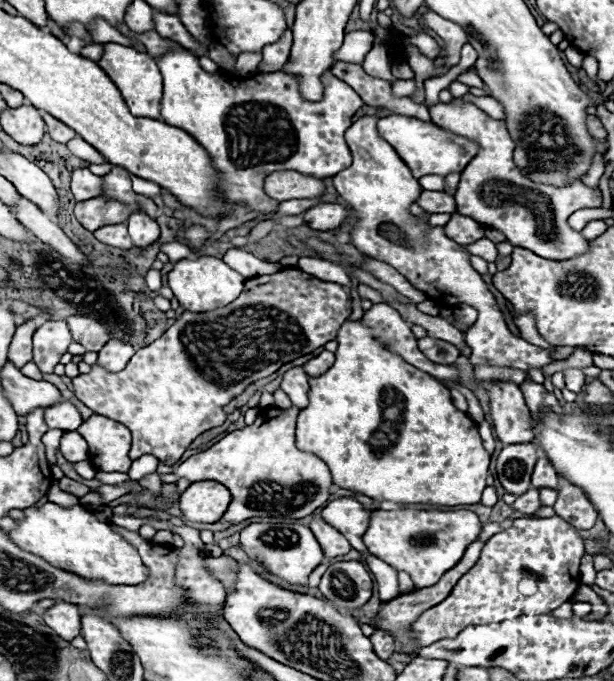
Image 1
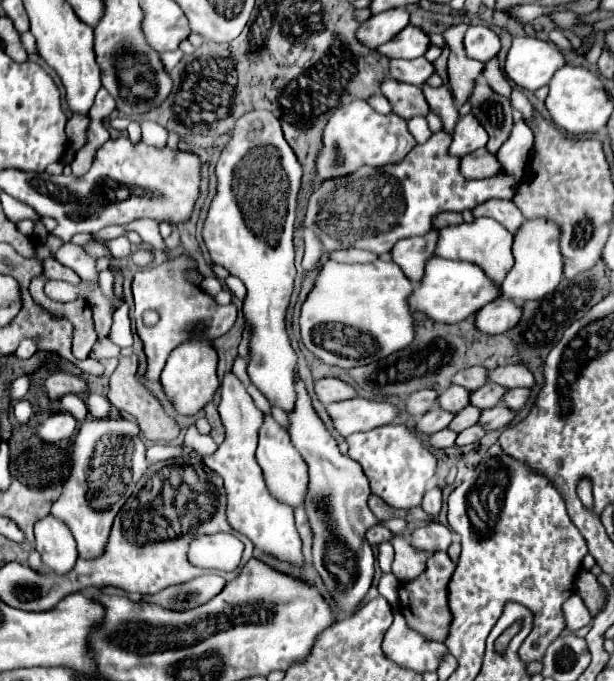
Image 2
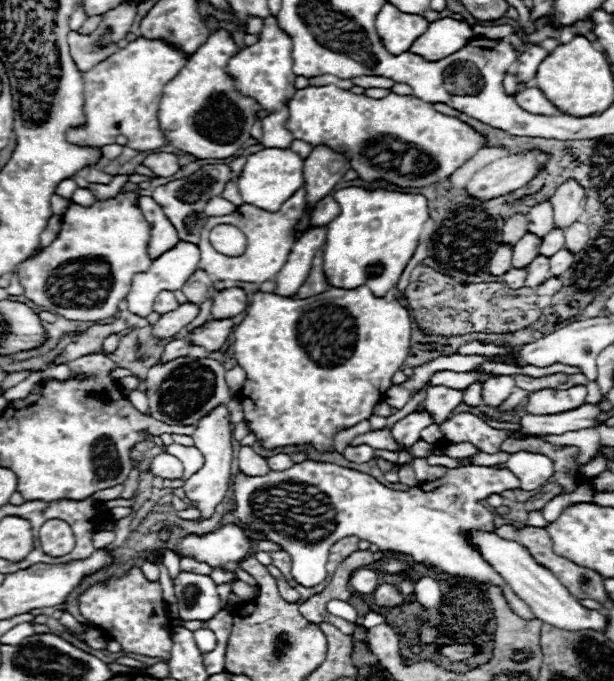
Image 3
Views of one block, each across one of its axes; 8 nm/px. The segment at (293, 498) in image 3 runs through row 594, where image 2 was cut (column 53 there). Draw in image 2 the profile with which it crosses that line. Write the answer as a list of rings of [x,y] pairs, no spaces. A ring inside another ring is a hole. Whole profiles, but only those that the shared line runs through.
[[[126,418],[86,420],[80,426],[80,432],[74,440],[72,472],[62,486],[60,498],[52,506],[52,516],[70,528],[78,544],[78,558],[82,560],[94,560],[102,556],[112,522],[128,500],[128,490],[142,478],[148,468],[146,446],[138,438],[138,432],[138,424]]]

